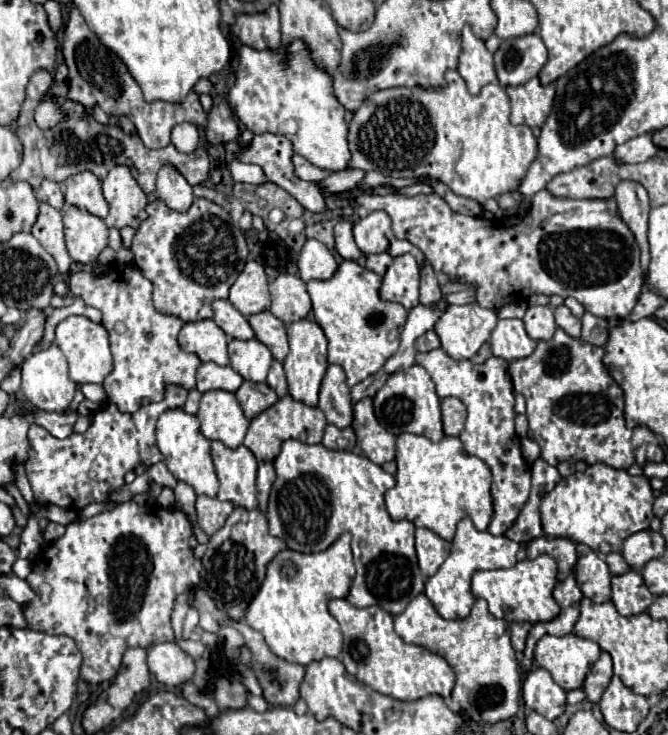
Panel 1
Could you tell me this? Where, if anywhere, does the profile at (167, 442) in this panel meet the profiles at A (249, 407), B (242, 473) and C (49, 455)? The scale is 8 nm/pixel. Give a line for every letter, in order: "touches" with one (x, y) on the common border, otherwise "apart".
A: apart
B: touches (214, 468)
C: touches (156, 433)

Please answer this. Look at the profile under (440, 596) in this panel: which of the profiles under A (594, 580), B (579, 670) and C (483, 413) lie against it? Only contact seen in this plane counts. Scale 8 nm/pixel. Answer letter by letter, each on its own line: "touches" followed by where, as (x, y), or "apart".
A: apart
B: apart
C: touches (493, 534)

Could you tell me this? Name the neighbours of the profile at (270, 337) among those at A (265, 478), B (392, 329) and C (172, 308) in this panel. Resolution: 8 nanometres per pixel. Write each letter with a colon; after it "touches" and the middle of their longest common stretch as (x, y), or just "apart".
A: apart
B: apart
C: apart

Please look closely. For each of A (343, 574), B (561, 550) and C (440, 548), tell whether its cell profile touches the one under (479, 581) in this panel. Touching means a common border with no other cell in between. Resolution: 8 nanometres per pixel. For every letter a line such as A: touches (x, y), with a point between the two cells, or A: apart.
A: apart
B: touches (547, 555)
C: apart

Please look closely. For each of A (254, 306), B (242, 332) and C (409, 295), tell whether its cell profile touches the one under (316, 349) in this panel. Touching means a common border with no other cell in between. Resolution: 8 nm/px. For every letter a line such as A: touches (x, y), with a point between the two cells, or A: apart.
A: apart
B: apart
C: apart

